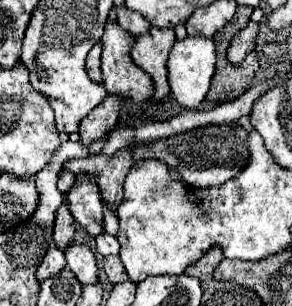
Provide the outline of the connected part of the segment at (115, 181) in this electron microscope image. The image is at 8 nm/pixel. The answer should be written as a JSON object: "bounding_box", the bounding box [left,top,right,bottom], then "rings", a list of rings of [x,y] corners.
{"bounding_box":[63,149,133,209],"rings":[[[131,149],[119,151],[119,155],[89,155],[85,159],[69,159],[63,163],[63,169],[69,173],[95,173],[97,175],[97,185],[101,189],[101,195],[107,203],[111,203],[113,209],[117,209],[119,201],[123,199],[123,181],[133,167],[131,159]]]}

